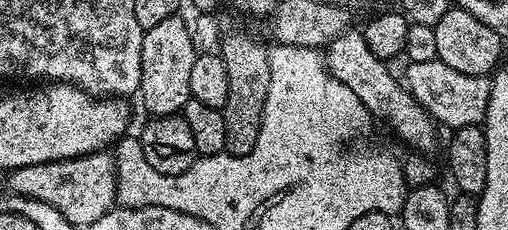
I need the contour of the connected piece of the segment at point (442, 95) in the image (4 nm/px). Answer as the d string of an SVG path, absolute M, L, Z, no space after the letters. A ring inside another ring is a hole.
M438 60L430 63L408 61L406 67L408 70L404 77L402 73L403 84L413 99L432 116L433 121L441 126L449 125L449 130L452 131L471 125L483 126L492 90L488 77L462 75L462 71L454 71L454 67L446 67L446 63Z

